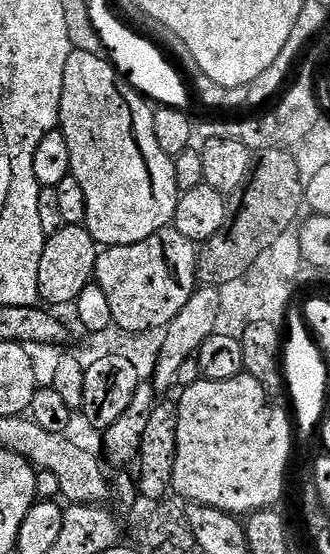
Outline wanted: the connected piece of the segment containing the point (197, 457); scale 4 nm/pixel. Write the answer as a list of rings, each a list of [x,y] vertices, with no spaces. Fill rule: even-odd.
[[[247,373],[231,380],[219,380],[218,382],[197,380],[194,386],[187,387],[177,402],[179,428],[177,429],[175,472],[173,473],[173,481],[171,483],[172,493],[177,493],[176,497],[184,500],[186,503],[219,508],[223,512],[234,516],[248,516],[254,510],[267,510],[276,507],[278,505],[276,502],[285,494],[285,473],[289,470],[289,453],[293,450],[293,434],[295,435],[295,426],[291,421],[290,415],[288,413],[285,415],[277,405],[278,403],[270,398],[269,393],[259,384],[259,380],[255,380]]]

